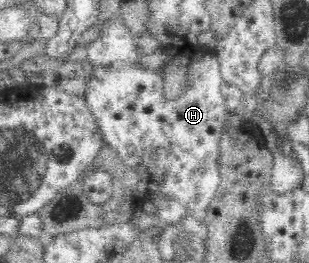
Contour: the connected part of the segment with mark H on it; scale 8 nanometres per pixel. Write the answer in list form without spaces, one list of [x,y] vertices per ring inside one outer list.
[[[123,17],[110,18],[97,28],[102,30],[102,37],[94,40],[92,57],[87,64],[90,79],[84,95],[102,130],[102,137],[106,140],[107,154],[118,152],[130,168],[136,168],[140,172],[142,182],[139,183],[139,187],[141,191],[145,191],[145,195],[148,192],[168,193],[186,205],[192,216],[202,215],[209,208],[221,180],[218,172],[220,169],[216,164],[218,140],[222,124],[229,119],[224,97],[220,92],[220,85],[223,82],[216,57],[213,54],[202,54],[191,68],[190,86],[184,94],[169,100],[163,95],[163,76],[141,66],[140,54],[136,51],[136,38],[130,36],[130,29],[124,24]]]

